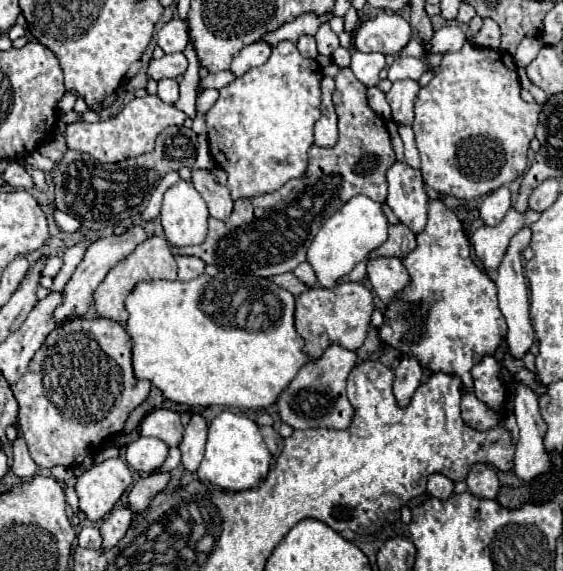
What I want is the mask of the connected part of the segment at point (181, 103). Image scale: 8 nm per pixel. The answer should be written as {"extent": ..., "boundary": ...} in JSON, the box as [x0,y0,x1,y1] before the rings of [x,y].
{"extent":[174,39,200,117],"boundary":[[[192,39],[188,41],[184,55],[188,57],[190,67],[184,73],[184,81],[180,83],[180,99],[174,103],[174,107],[184,111],[188,117],[194,117],[194,113],[196,113],[196,105],[194,105],[196,103],[196,87],[198,87],[200,77],[198,77],[198,63],[196,63],[196,51],[192,47]]]}

